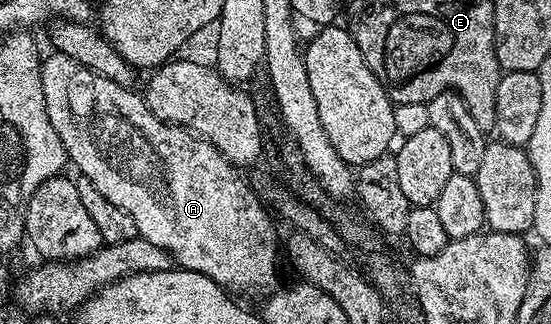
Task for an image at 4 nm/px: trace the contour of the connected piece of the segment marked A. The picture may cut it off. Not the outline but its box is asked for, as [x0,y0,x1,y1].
[41,52,280,299]

